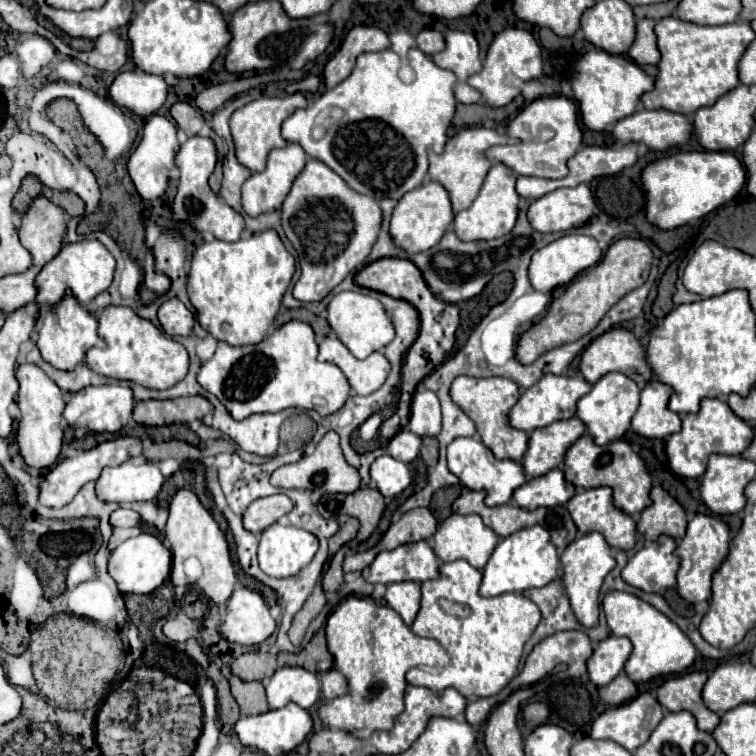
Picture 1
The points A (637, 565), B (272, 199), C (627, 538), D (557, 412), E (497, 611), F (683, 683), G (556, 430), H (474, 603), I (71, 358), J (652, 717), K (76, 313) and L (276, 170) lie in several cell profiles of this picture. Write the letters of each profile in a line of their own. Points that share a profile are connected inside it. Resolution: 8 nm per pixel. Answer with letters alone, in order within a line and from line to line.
A
B L
C
D
E H
F
G
I K
J

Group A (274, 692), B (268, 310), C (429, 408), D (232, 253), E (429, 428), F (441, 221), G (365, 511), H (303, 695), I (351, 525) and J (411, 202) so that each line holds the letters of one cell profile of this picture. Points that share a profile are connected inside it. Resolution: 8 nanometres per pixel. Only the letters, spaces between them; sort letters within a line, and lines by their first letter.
A H
B D
C E
F J
G
I

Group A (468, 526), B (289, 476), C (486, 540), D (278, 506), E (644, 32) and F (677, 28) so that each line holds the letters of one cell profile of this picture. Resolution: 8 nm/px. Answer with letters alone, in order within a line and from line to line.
A C
B
D
E
F

